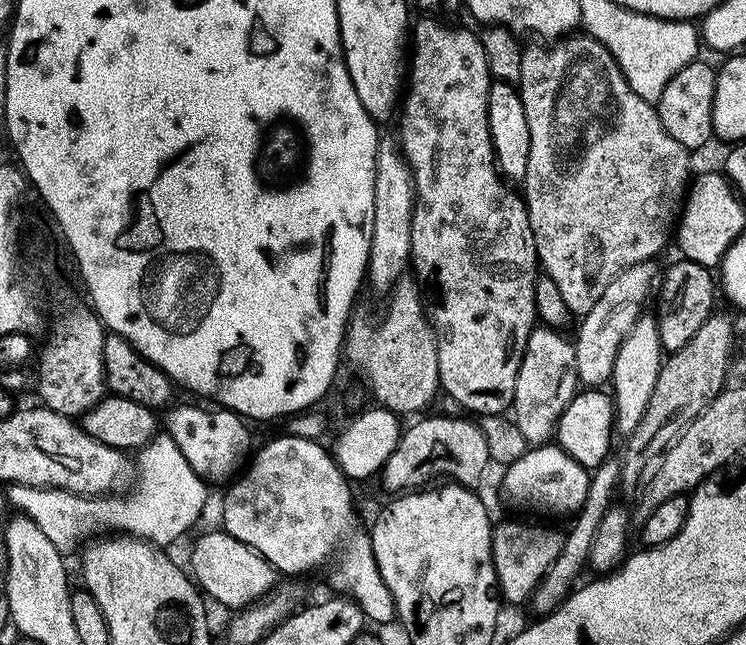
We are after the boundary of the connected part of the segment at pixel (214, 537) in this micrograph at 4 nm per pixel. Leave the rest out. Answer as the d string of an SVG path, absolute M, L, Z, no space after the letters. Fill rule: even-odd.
M221 530L202 533L195 537L193 546L190 575L209 601L217 600L222 607L232 608L231 610L249 608L277 587L276 568L270 566L270 562L266 562L262 554L246 546L246 542L238 542L238 538L234 538L229 532Z

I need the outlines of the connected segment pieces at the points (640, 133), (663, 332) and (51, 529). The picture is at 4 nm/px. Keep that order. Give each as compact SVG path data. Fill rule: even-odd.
M580 34L576 40L576 56L564 56L564 52L560 48L551 52L548 48L525 47L521 58L521 76L518 87L522 106L526 110L526 126L530 126L530 158L522 181L522 195L524 204L528 208L530 230L534 234L536 258L543 275L550 277L558 286L558 291L562 294L562 299L566 302L571 315L583 318L593 308L594 302L598 302L598 298L602 298L602 290L606 290L606 286L609 286L611 280L619 272L636 263L651 261L667 246L668 242L670 244L674 236L674 229L677 227L678 217L681 214L682 201L685 199L686 189L690 184L690 175L688 176L690 152L677 140L670 138L670 134L666 134L655 107L637 89L628 85L618 62L610 54L610 50L606 50L606 46L602 46L602 42L598 42L593 36Z
M676 258L665 272L663 269L658 288L659 284L660 301L656 304L658 344L665 353L671 354L686 346L686 342L690 342L690 338L694 338L694 334L698 334L698 330L702 330L704 323L714 315L715 308L712 307L716 304L716 296L718 300L718 280L711 267Z
M167 434L155 435L147 445L139 449L138 455L140 457L134 460L134 483L123 494L105 494L89 498L80 496L76 492L67 492L57 488L31 488L25 484L13 484L7 489L8 500L12 504L17 504L20 507L17 509L32 519L43 534L46 534L50 542L63 554L69 554L76 547L79 549L81 545L91 541L100 533L139 536L141 540L148 540L151 544L166 545L178 535L186 535L194 529L195 520L206 503L210 488L202 477L199 477L190 468L190 463L186 462L181 450Z

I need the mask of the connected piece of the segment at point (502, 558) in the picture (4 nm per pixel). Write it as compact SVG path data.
M504 520L492 529L492 561L496 571L496 587L505 601L520 604L529 601L532 591L558 558L564 536L540 524L523 524L520 520Z

